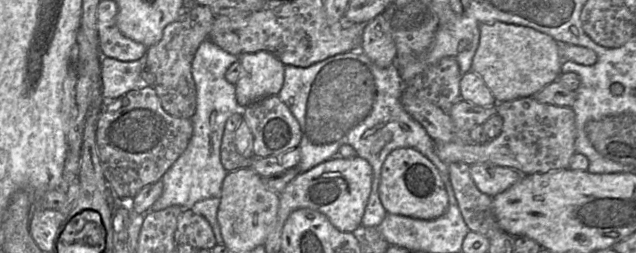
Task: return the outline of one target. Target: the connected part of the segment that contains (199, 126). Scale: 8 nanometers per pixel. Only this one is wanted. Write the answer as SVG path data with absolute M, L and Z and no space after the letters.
M204 40L192 61L192 76L197 90L197 108L193 117L193 134L186 150L162 177L163 191L148 212L170 206L190 209L196 203L220 198L223 182L228 174L221 162L221 144L225 125L230 116L242 110L238 105L235 86L226 80L229 67L239 60L211 40Z

